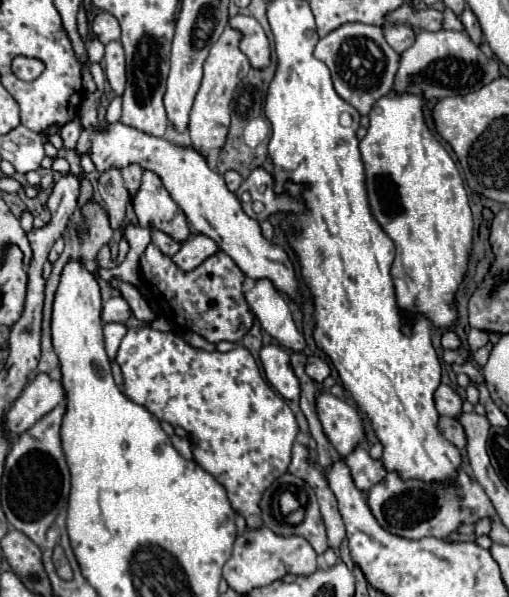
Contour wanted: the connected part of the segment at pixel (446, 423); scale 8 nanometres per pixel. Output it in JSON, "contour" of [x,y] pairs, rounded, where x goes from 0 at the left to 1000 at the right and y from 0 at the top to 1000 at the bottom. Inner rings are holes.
{"contour":[[[866,697],[862,700],[862,717],[870,720],[874,734],[882,740],[890,740],[902,754],[910,754],[917,747],[917,730],[914,730],[914,717],[906,714],[902,704],[894,700],[878,700],[878,697]]]}

